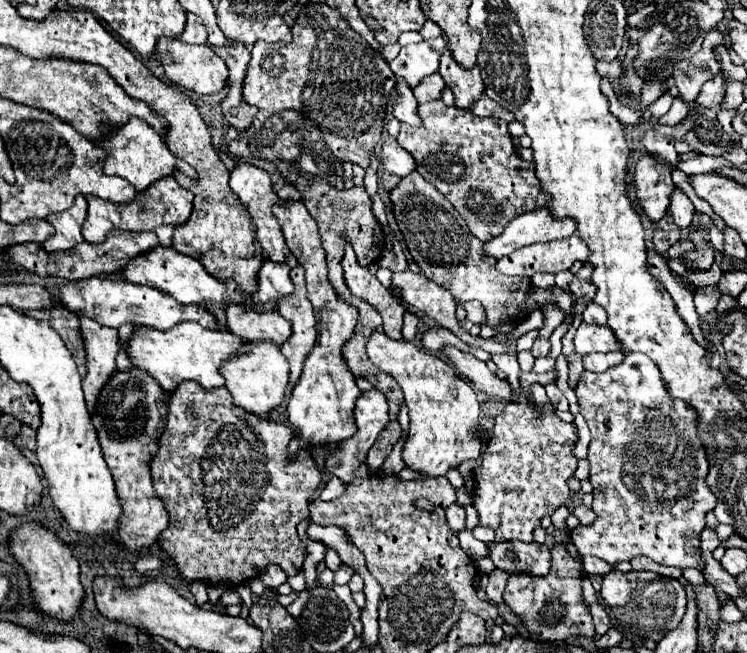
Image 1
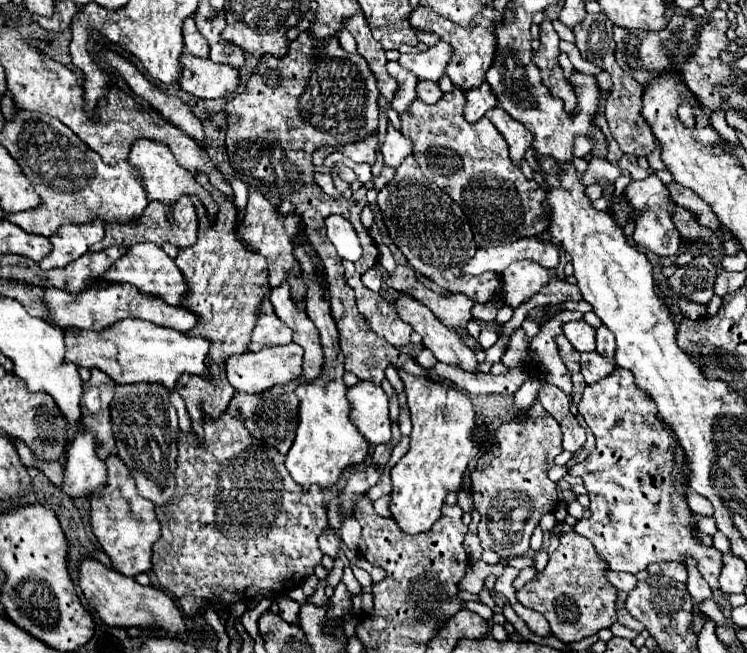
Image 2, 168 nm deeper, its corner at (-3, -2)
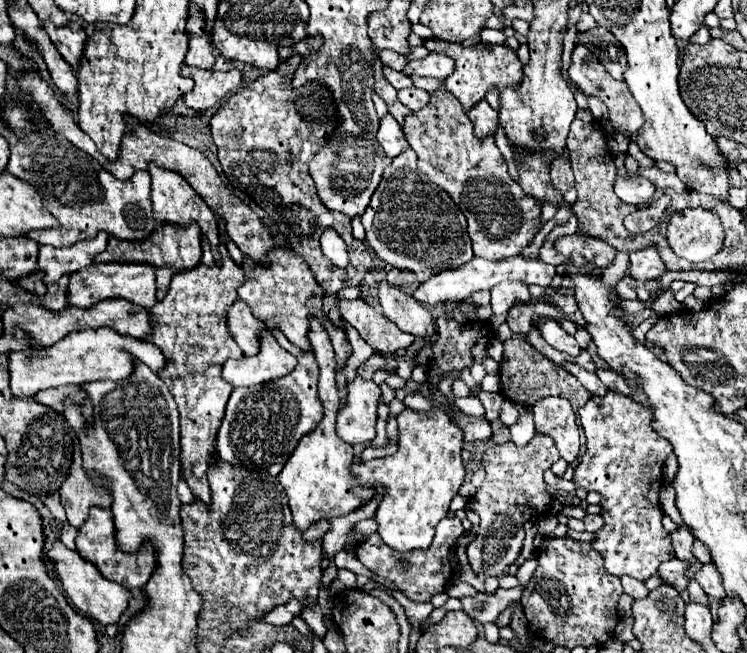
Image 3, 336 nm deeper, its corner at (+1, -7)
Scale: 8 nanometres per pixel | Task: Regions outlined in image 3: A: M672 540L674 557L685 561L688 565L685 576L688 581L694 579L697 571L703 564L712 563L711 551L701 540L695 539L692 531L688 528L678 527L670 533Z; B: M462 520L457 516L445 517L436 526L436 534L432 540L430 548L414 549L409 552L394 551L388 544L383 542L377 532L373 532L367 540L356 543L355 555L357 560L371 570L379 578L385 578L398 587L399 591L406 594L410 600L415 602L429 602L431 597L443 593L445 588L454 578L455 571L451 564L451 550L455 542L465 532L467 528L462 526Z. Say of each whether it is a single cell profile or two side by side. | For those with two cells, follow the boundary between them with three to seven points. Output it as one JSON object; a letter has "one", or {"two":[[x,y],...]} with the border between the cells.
{"A":{"two":[[695,539],[692,543],[691,551],[703,563]]},"B":"one"}

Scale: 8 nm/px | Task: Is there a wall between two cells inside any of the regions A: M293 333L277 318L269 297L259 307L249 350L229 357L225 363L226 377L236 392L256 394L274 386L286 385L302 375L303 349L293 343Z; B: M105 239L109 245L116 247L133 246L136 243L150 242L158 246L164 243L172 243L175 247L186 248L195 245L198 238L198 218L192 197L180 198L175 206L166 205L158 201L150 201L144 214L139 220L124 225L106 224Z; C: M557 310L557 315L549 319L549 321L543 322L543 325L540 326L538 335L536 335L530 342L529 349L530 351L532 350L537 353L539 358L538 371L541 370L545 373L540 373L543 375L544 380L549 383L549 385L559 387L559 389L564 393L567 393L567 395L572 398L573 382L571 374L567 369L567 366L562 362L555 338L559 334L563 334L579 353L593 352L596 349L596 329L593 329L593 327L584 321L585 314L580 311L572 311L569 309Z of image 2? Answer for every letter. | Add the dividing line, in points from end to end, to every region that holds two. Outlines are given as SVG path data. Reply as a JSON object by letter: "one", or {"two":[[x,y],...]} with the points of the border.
{"A":{"two":[[291,342],[267,346],[256,351],[248,350]]},"B":"one","C":{"two":[[583,320],[569,320],[560,328],[562,333]]}}

